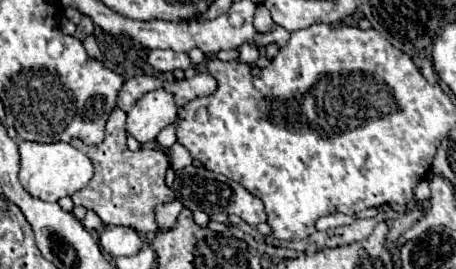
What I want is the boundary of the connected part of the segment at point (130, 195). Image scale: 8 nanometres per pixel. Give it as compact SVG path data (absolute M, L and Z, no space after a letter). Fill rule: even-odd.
M116 108L106 124L104 142L86 146L80 140L72 140L70 144L84 152L94 164L94 176L86 188L72 194L74 204L80 204L92 212L96 212L106 226L132 226L138 234L146 234L156 230L154 222L154 208L172 200L174 192L166 186L166 170L170 166L166 154L162 150L148 150L142 148L132 152L126 146L126 112Z

